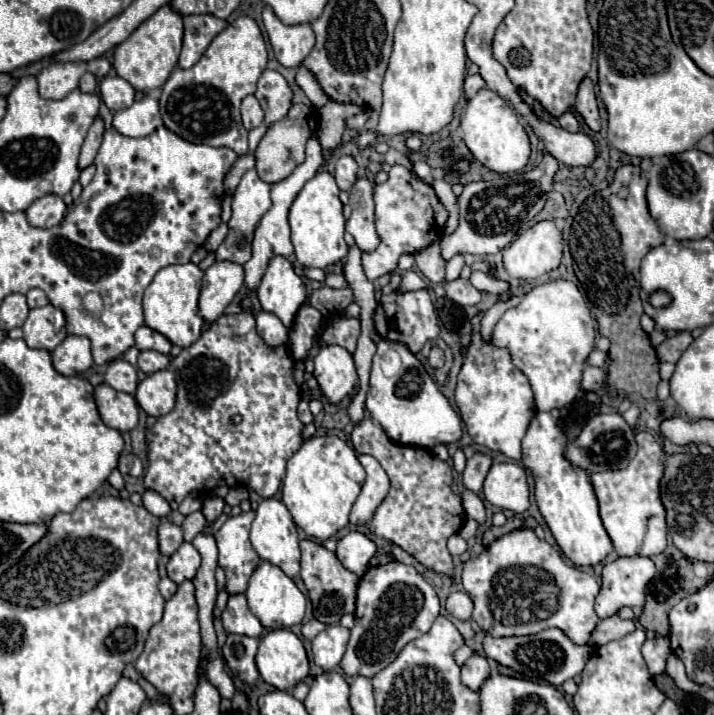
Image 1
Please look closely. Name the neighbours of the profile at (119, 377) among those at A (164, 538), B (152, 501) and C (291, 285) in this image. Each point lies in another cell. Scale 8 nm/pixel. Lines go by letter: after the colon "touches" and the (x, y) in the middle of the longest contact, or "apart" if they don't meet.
A: apart
B: apart
C: apart

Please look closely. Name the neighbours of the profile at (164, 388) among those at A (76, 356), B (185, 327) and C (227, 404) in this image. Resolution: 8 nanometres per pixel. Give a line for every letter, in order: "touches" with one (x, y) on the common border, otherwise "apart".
A: apart
B: apart
C: touches (176, 393)

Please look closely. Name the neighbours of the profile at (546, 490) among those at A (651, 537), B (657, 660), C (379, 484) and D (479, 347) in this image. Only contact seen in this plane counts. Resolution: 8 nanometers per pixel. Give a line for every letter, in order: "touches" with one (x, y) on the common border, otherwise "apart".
A: touches (599, 514)
B: apart
C: apart
D: touches (524, 435)

